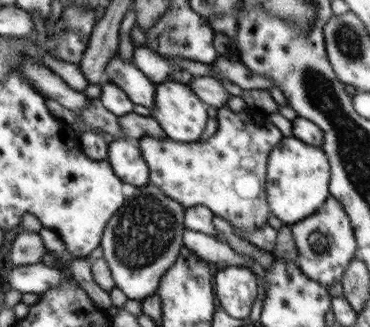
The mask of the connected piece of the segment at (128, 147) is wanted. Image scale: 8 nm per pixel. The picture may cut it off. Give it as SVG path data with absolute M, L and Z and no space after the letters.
M115 138L108 144L107 153L114 174L122 182L135 187L149 184L149 166L142 158L137 141Z

